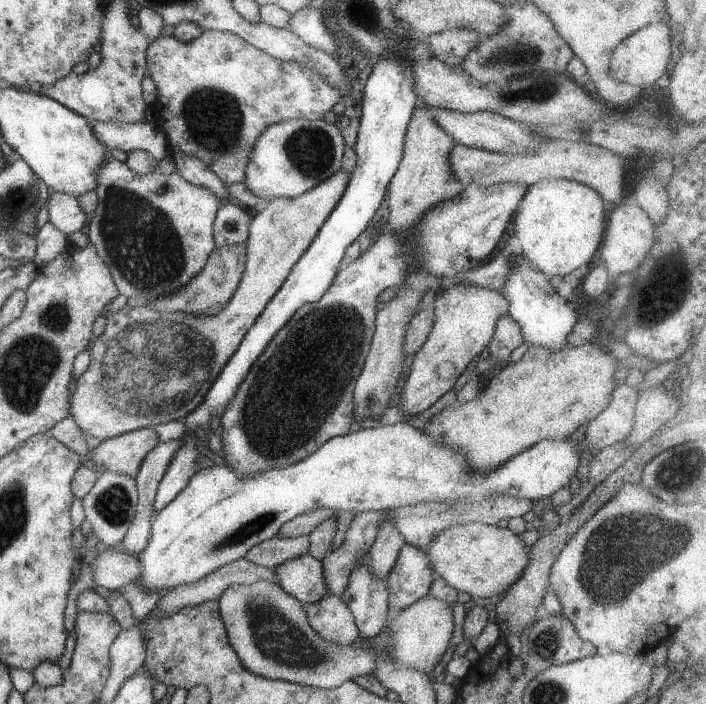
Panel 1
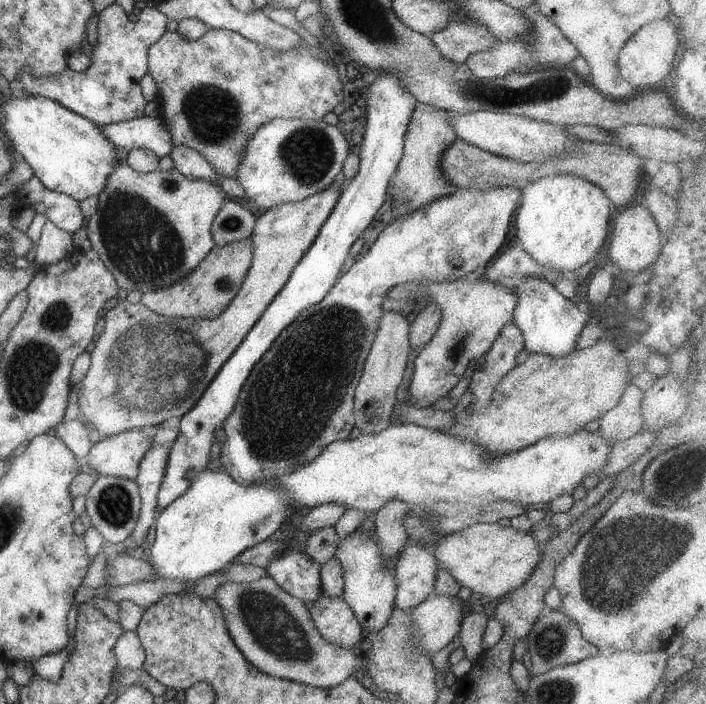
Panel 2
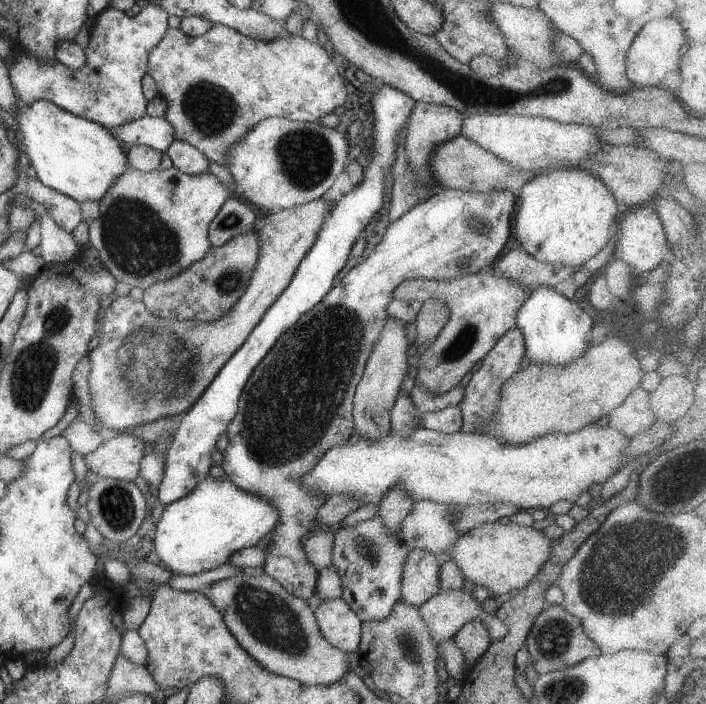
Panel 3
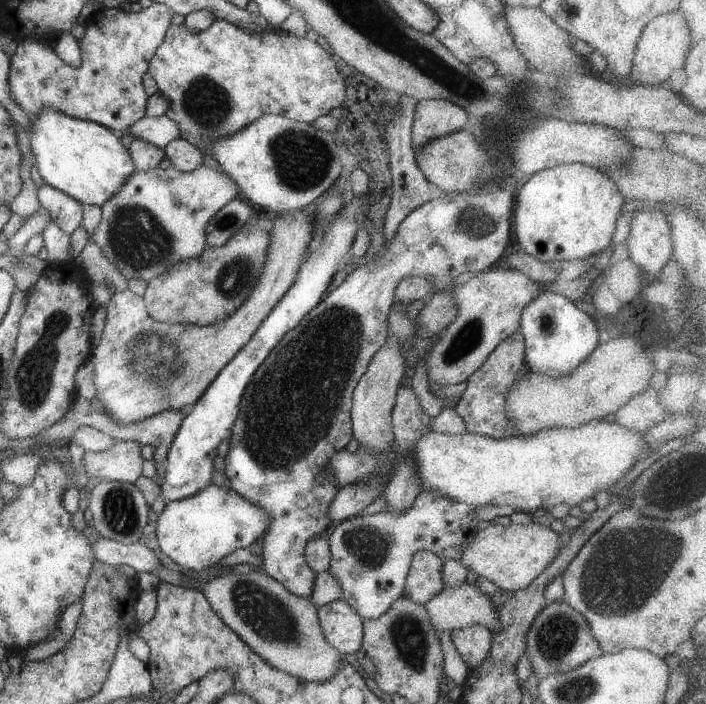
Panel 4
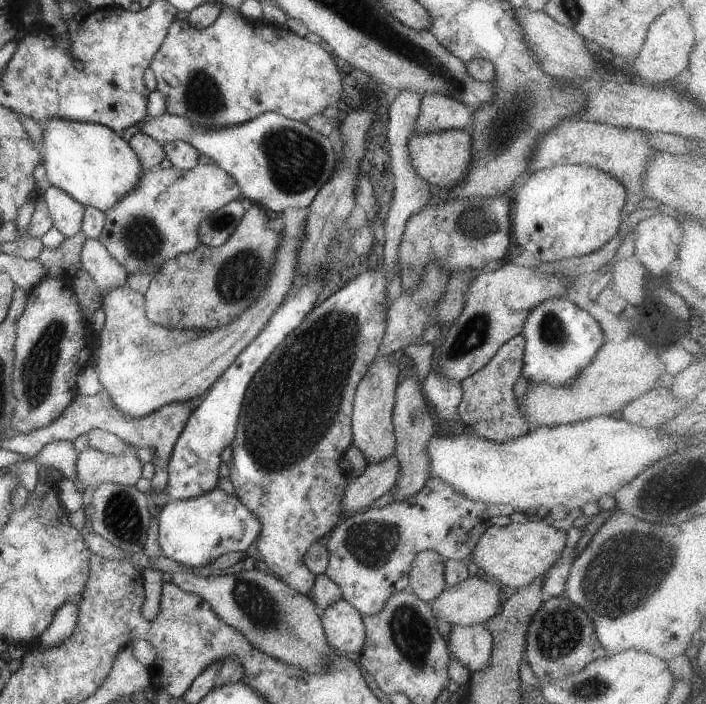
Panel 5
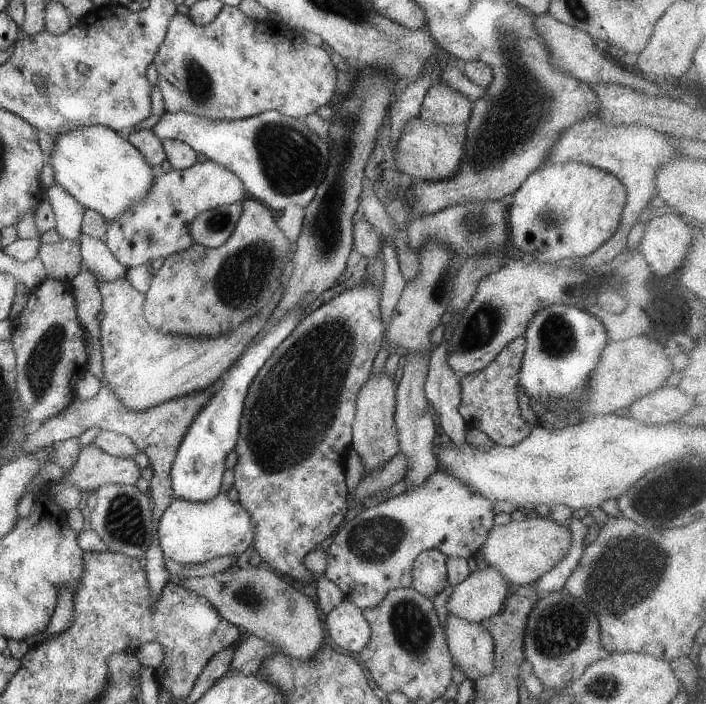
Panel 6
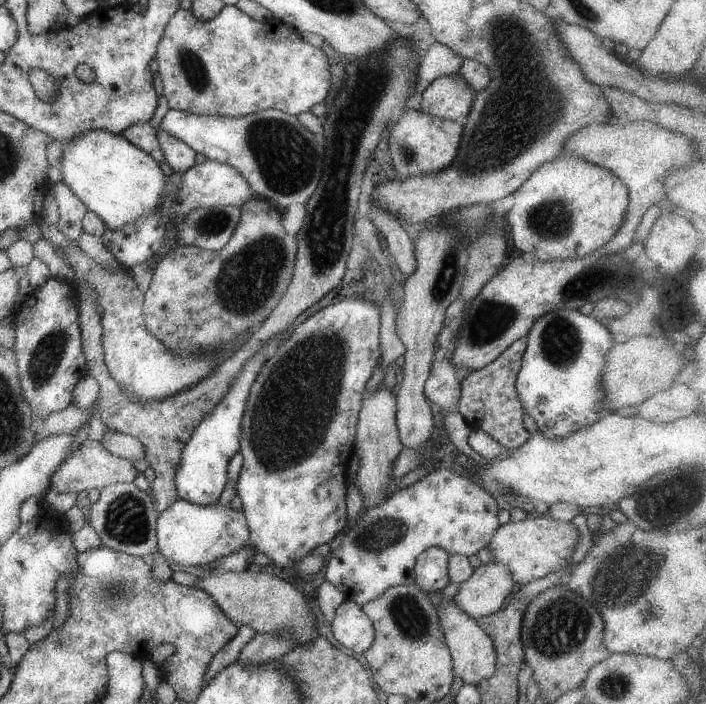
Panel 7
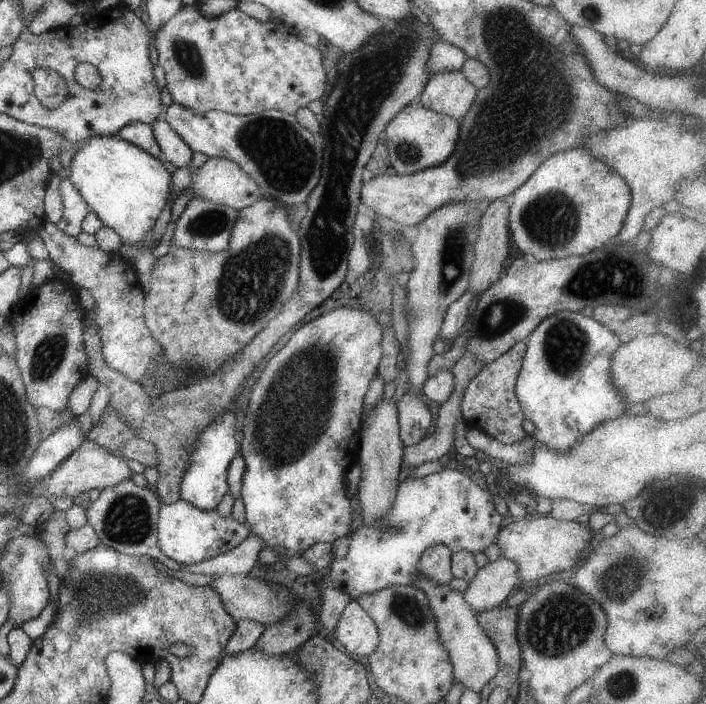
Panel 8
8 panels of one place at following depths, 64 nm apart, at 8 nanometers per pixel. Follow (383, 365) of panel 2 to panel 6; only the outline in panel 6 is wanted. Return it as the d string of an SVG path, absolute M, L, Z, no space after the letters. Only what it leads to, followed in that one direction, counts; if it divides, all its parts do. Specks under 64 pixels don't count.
M377 372L377 374L369 373L367 380L357 393L355 414L351 425L352 441L350 448L355 450L361 464L363 464L363 477L365 474L371 474L371 470L379 470L399 452L393 420L395 389L396 385L393 384L393 379L386 376L385 372Z

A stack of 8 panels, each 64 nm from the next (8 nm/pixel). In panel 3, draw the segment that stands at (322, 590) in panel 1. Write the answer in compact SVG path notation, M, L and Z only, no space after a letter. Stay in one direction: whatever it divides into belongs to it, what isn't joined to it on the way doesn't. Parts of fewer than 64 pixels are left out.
M440 189L438 193L417 203L401 218L386 226L381 240L377 242L371 254L356 266L352 266L347 274L339 277L339 282L335 283L313 308L301 314L299 320L277 338L271 350L259 360L259 364L249 374L237 401L237 412L227 424L227 448L222 452L220 466L239 490L265 498L277 510L279 518L271 530L271 543L267 546L262 569L291 596L313 601L318 570L307 560L300 539L317 525L315 512L325 502L323 496L309 494L299 484L299 478L319 462L326 450L347 444L347 439L354 432L354 388L383 330L383 324L388 317L385 308L392 299L393 289L403 280L458 279L491 267L507 242L516 198L516 193L508 189L488 192Z

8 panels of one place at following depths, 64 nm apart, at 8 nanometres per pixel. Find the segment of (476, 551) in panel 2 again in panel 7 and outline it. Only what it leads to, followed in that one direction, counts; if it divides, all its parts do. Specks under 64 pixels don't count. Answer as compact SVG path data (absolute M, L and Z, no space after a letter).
M540 514L535 518L508 521L499 525L486 547L493 554L492 562L507 566L511 572L511 580L524 585L550 572L561 570L569 560L569 556L573 554L575 544L577 544L577 530L571 522L559 522L547 514Z

